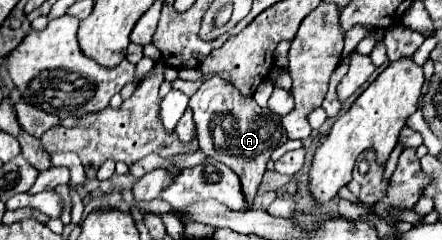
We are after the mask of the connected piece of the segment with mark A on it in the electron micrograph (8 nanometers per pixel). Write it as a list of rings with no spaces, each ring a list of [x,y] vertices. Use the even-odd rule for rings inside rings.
[[[220,76],[204,80],[200,90],[190,98],[190,108],[194,110],[200,150],[206,156],[230,166],[240,176],[246,200],[252,202],[274,148],[288,142],[286,130],[282,128],[282,118],[268,108],[256,106],[252,98],[224,98],[224,80]]]

